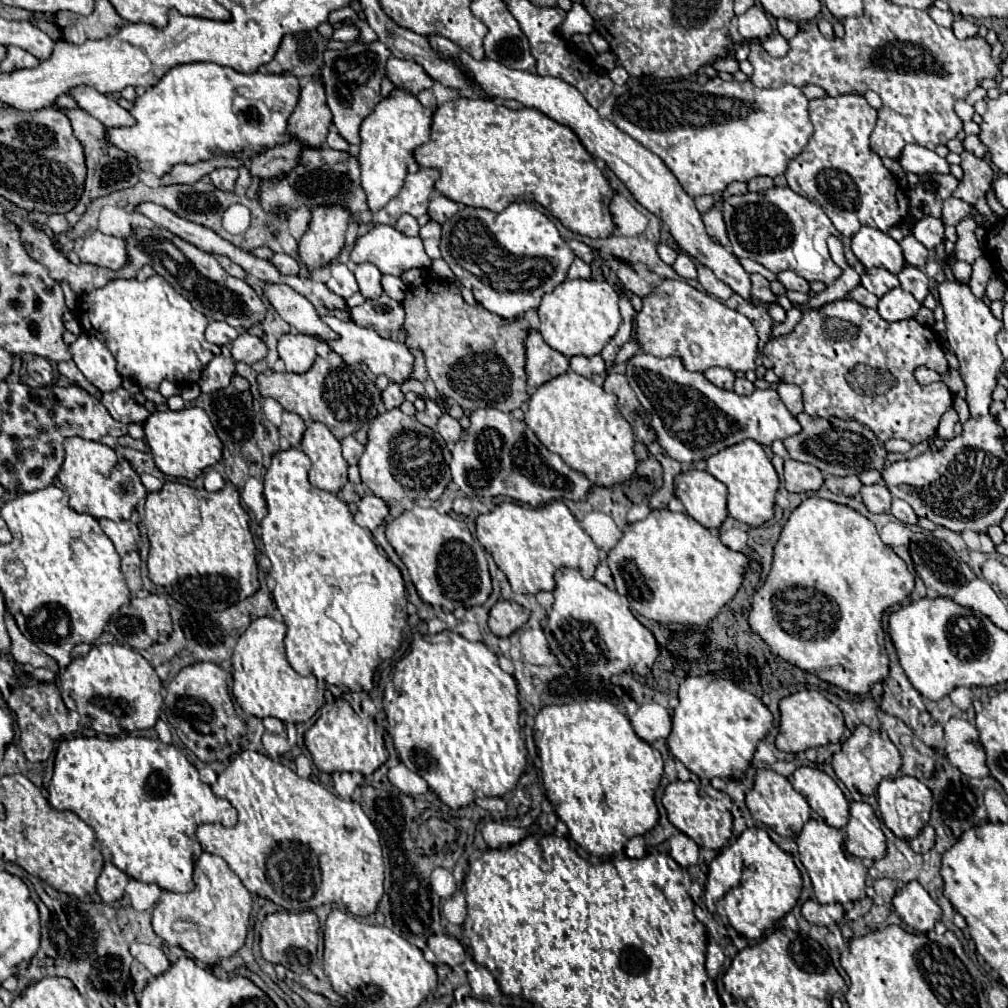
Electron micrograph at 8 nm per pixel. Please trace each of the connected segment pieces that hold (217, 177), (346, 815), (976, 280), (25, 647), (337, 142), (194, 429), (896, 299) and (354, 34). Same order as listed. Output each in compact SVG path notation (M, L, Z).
M232 167L216 169L214 173L210 173L210 179L212 179L212 183L214 183L218 189L232 191L232 189L234 189L234 183L236 183L236 179L238 179L238 169L232 169Z
M256 751L236 755L218 775L212 791L232 803L238 811L238 823L234 827L200 825L196 837L204 851L220 855L228 863L250 893L266 897L286 911L306 911L324 903L336 903L344 905L352 915L376 913L385 877L383 849L378 831L364 815L360 803L344 801L322 784L302 779L292 769Z
M986 257L976 259L974 271L972 271L972 277L970 277L970 291L974 293L974 297L978 297L978 299L984 297L984 291L986 291L986 285L988 285L990 275L992 275L990 261Z
M6 611L6 629L8 629L10 641L12 641L10 655L16 659L16 663L20 663L20 665L30 663L32 667L52 667L54 665L54 661L44 651L40 651L38 645L34 645L20 633L14 617L8 611Z
M332 127L332 133L328 135L326 143L328 143L332 149L336 149L336 151L346 151L346 153L350 153L350 145L340 137L340 133L338 133L334 127Z
M186 407L182 411L156 411L146 419L144 433L156 467L170 477L196 479L206 467L216 465L222 457L222 441L218 439L208 415L200 407Z
M900 287L890 289L878 303L878 313L884 321L902 321L902 319L912 319L920 309L920 303Z
M342 27L342 29L336 29L336 31L332 33L332 39L342 41L342 43L350 43L350 41L360 39L360 31L358 31L356 27Z

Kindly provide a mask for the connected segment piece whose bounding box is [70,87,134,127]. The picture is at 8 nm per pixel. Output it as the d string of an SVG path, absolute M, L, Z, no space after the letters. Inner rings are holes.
M76 87L70 91L70 95L78 101L78 105L86 113L102 121L106 127L132 127L134 125L134 117L126 109L122 109L112 97L102 95L96 89Z

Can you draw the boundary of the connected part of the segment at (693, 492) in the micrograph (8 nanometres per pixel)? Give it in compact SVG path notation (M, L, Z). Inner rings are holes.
M690 469L674 479L676 497L686 507L686 513L706 529L720 529L728 517L726 485L708 471Z

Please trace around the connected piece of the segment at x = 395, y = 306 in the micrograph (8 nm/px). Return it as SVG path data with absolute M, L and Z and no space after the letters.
M382 293L378 299L366 299L362 305L350 311L350 317L356 325L374 329L384 339L396 339L402 323L404 323L404 309L402 303L390 299Z

